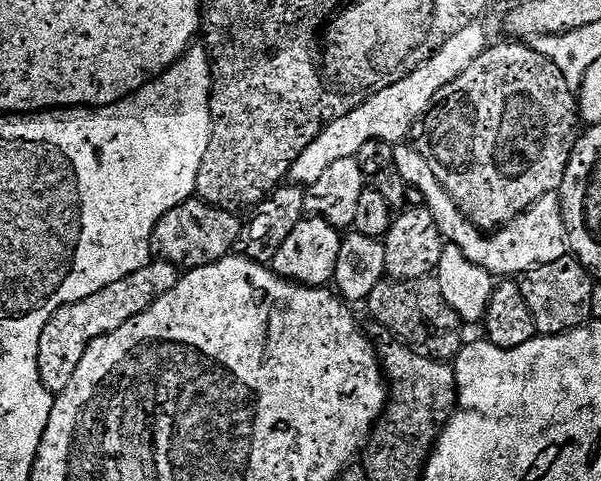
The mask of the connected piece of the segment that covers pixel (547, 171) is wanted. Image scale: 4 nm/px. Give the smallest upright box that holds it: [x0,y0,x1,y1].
[420,44,580,232]

